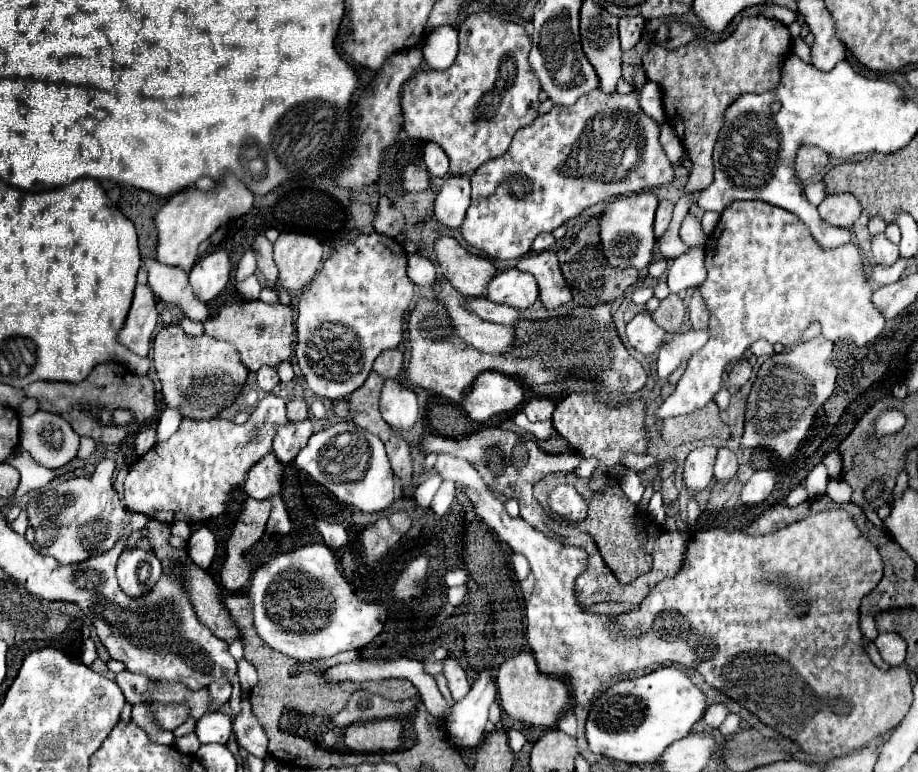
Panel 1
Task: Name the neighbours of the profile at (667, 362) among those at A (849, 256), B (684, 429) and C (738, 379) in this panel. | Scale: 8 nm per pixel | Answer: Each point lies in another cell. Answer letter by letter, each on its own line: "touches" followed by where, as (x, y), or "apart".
A: touches (702, 346)
B: apart
C: apart

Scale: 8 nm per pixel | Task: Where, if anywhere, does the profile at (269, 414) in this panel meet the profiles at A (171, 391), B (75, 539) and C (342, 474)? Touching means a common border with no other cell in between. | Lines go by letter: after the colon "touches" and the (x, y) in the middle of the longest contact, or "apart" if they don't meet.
A: touches (198, 419)
B: touches (130, 510)
C: apart

